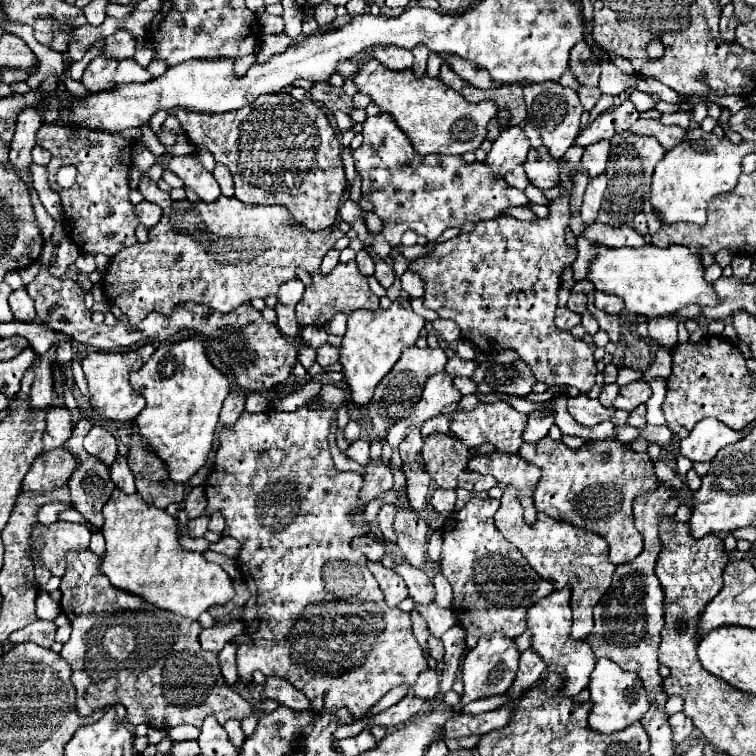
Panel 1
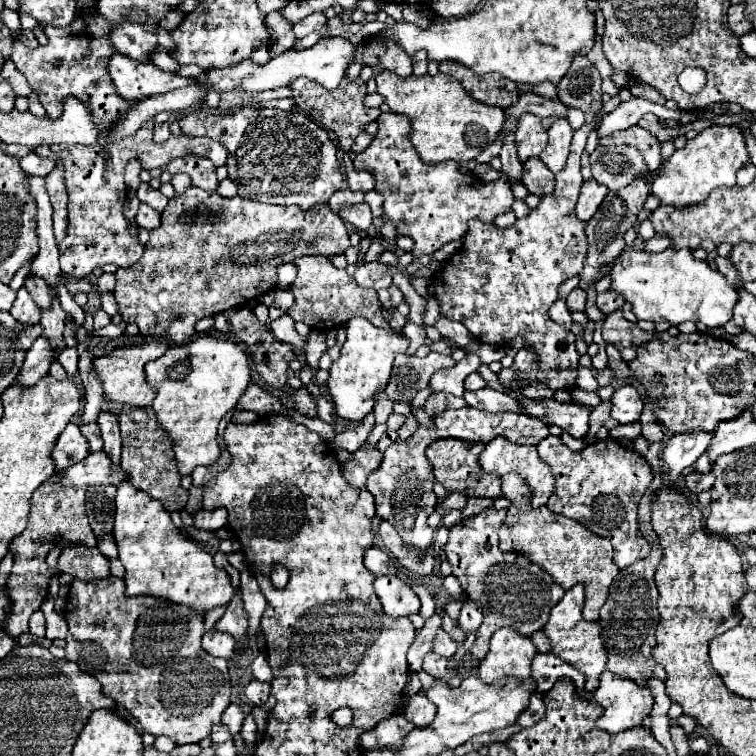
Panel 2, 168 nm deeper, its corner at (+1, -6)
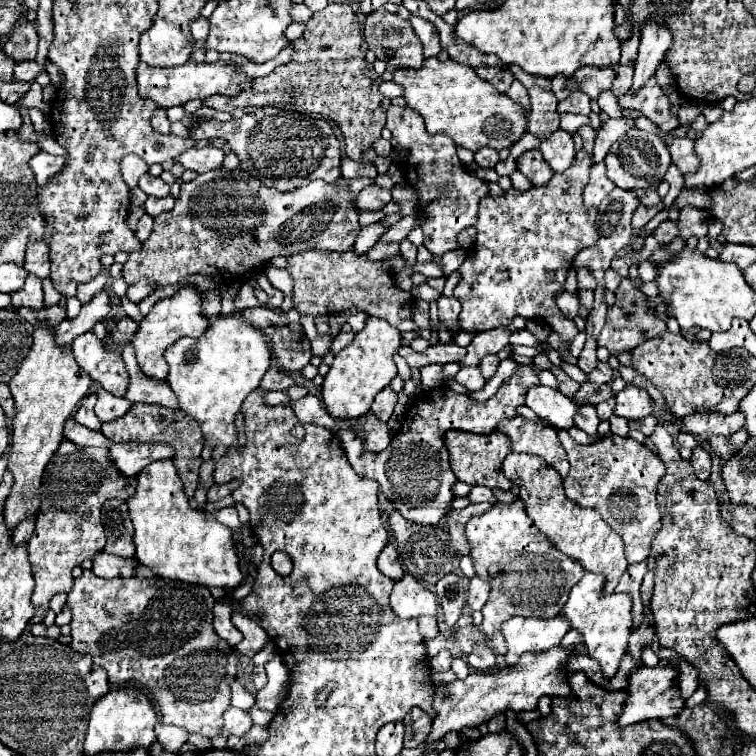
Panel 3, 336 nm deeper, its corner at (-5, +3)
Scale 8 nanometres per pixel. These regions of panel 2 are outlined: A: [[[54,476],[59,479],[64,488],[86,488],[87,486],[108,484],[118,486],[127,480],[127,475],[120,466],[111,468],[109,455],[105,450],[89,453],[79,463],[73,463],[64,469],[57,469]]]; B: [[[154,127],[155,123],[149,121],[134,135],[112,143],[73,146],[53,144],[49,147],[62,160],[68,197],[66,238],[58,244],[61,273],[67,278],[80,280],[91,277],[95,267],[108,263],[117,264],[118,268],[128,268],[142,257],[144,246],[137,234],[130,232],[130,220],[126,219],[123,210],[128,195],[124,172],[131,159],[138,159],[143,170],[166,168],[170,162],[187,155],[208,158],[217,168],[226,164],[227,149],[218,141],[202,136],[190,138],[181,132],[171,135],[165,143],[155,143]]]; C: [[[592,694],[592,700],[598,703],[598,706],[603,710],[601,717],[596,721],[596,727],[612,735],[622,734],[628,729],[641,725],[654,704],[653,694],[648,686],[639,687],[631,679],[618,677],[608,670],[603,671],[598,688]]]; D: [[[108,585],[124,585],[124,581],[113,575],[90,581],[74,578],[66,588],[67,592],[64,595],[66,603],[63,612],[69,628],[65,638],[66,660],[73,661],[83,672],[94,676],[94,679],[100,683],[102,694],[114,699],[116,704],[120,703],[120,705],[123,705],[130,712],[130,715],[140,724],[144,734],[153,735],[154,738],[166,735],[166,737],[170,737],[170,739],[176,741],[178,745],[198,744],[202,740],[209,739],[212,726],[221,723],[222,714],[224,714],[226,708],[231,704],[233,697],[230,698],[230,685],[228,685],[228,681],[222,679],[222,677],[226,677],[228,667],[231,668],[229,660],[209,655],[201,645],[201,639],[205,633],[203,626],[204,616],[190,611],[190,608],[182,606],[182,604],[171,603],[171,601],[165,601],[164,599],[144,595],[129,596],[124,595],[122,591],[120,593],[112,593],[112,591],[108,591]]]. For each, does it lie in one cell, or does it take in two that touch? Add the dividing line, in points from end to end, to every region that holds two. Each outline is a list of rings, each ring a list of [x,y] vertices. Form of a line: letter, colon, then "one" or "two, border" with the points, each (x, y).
A: one
B: one
C: one
D: one

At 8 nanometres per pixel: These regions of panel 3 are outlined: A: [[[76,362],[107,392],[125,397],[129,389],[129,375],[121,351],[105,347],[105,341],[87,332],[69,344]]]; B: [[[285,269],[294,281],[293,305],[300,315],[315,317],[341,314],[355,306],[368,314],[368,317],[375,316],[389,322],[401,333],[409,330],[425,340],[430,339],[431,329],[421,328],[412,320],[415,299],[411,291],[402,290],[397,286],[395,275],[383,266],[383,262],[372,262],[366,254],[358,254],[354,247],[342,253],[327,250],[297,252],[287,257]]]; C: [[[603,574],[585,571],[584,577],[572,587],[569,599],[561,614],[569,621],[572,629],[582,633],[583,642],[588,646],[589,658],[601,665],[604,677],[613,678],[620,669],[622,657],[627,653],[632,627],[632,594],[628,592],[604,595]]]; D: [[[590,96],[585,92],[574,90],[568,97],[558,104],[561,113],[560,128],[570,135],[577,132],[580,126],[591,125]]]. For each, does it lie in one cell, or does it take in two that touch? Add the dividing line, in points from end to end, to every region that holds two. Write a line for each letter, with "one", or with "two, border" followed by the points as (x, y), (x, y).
A: one
B: one
C: one
D: two, border (561, 113), (564, 111), (588, 115)

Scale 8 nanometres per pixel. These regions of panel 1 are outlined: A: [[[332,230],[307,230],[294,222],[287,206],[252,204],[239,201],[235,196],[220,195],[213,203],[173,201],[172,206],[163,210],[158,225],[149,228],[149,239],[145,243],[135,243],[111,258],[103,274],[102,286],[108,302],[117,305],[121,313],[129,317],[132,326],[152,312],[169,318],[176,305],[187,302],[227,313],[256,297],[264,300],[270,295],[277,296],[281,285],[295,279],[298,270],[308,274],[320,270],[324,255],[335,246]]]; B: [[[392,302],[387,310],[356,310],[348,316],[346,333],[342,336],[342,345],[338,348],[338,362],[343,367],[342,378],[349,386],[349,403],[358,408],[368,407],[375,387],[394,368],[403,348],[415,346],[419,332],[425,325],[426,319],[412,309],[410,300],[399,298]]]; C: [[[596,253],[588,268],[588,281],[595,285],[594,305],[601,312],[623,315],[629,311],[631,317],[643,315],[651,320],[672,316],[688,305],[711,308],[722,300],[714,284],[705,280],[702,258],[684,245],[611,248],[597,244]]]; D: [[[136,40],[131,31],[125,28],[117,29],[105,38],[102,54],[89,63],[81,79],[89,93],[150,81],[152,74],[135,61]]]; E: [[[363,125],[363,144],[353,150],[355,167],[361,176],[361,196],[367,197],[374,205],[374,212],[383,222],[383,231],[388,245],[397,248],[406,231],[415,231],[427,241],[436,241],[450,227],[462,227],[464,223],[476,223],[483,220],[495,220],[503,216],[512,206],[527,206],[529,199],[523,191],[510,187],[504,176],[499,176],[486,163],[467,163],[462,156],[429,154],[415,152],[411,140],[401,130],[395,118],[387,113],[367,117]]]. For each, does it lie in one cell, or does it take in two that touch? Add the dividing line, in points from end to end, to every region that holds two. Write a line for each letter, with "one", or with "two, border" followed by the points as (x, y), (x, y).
A: one
B: one
C: two, border (596, 291), (613, 293), (619, 296), (623, 300), (624, 312)
D: two, border (101, 54), (120, 59), (133, 58)
E: one

